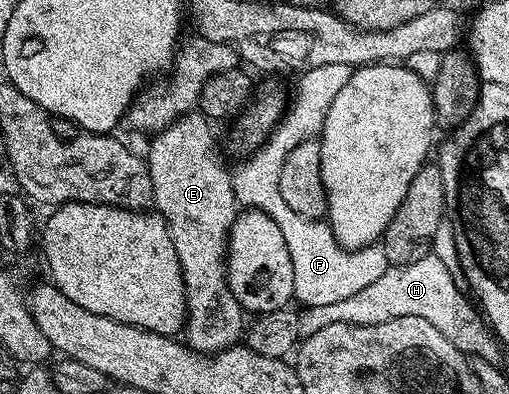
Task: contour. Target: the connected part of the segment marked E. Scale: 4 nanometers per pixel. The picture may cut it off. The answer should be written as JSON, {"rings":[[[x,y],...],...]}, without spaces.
{"rings":[[[186,112],[168,128],[154,133],[150,137],[151,145],[145,151],[149,178],[153,182],[153,208],[162,216],[169,230],[169,238],[173,242],[173,250],[177,250],[177,262],[181,266],[187,303],[187,318],[182,335],[187,347],[206,356],[214,356],[216,352],[236,347],[245,332],[245,313],[237,298],[233,298],[227,281],[227,236],[237,215],[237,201],[231,181],[232,173],[229,168],[227,172],[215,149],[215,136],[211,133],[211,128],[212,121],[202,112]]]}

